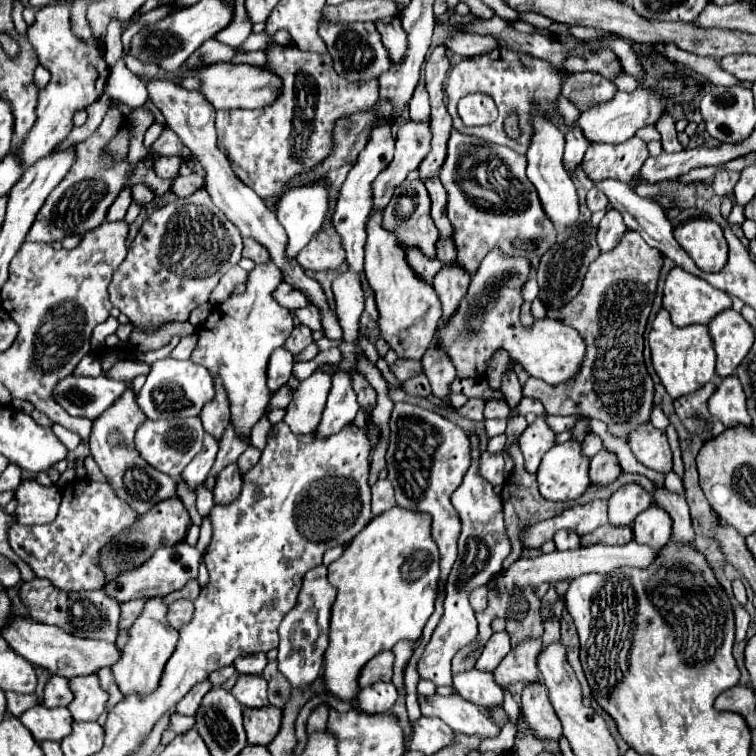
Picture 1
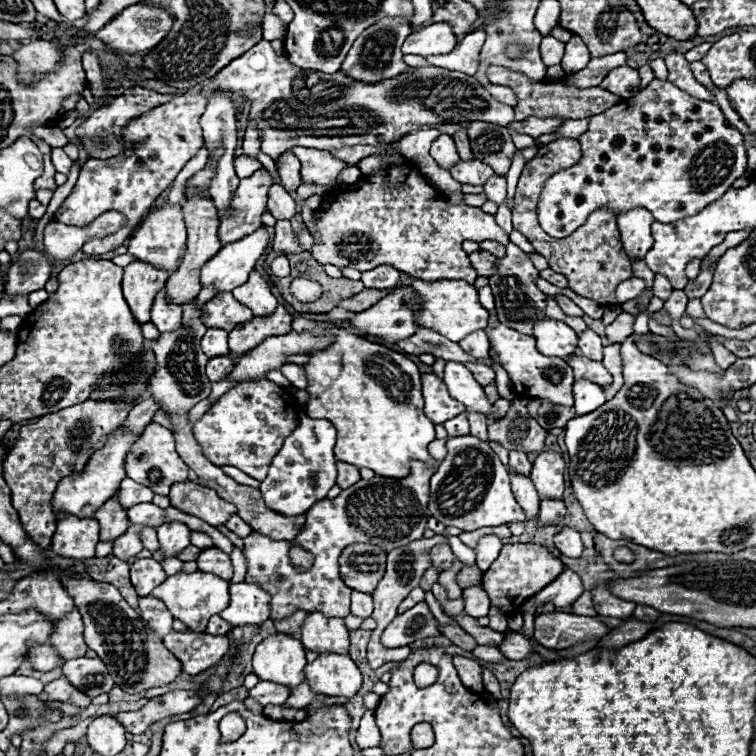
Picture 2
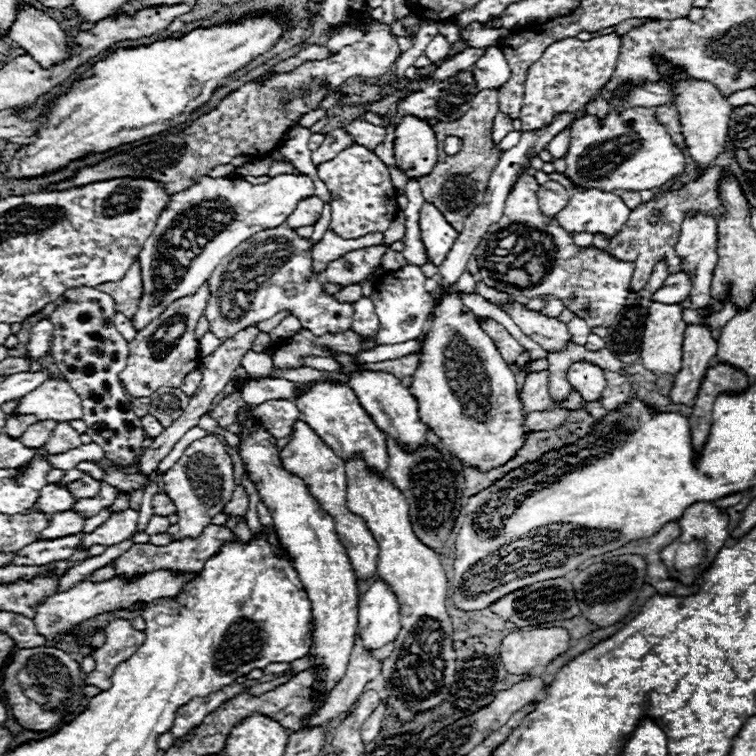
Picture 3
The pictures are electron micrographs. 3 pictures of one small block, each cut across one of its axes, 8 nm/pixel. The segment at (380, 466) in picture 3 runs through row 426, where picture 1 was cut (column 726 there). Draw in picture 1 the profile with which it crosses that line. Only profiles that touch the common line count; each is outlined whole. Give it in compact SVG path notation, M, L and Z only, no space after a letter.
M724 310L708 324L718 354L716 372L720 378L732 376L754 344L752 326L736 310Z

